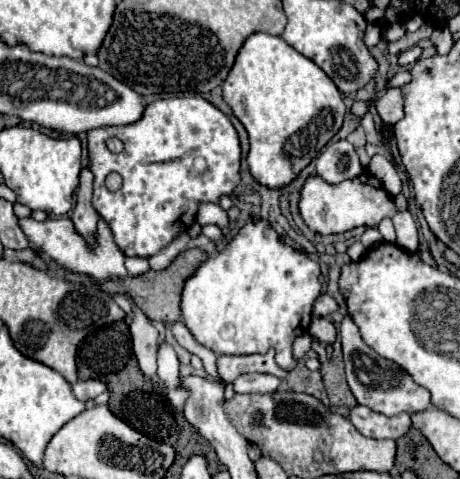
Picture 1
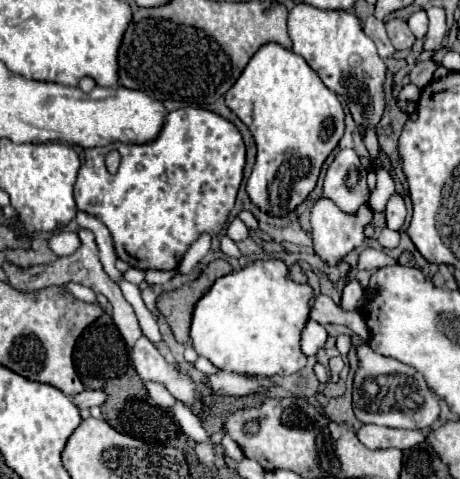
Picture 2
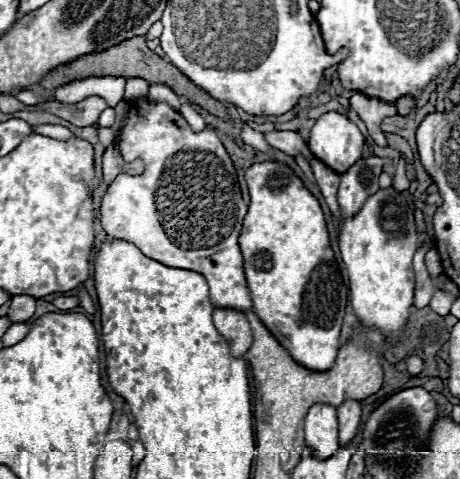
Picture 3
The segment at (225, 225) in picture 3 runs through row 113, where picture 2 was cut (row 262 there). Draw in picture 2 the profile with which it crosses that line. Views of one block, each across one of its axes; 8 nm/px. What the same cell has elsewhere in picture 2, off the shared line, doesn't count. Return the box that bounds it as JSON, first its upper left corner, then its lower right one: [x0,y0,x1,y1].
[74,108,246,270]

